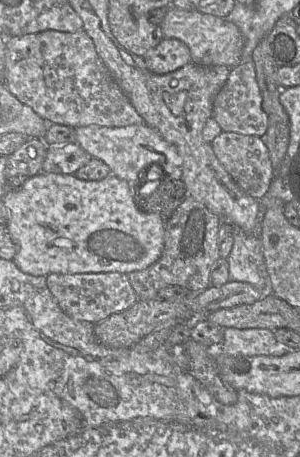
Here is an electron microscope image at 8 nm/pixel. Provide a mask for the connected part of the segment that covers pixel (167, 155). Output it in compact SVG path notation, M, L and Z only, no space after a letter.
M145 123L125 127L81 126L75 128L75 136L76 143L79 144L83 150L91 157L102 160L110 168L110 173L126 181L130 188L135 188L139 182L140 172L153 163L160 164L164 172L172 179L178 180L182 178L182 159L176 147Z

